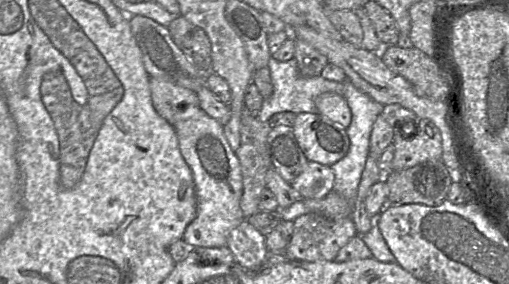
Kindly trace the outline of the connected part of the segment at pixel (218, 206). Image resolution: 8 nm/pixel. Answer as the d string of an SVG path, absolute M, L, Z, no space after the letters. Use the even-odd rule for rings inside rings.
M189 108L183 120L173 127L182 157L192 171L197 202L197 215L186 227L182 239L195 246L226 247L230 232L245 221L240 208L243 194L240 162L224 136L223 125L201 108Z

